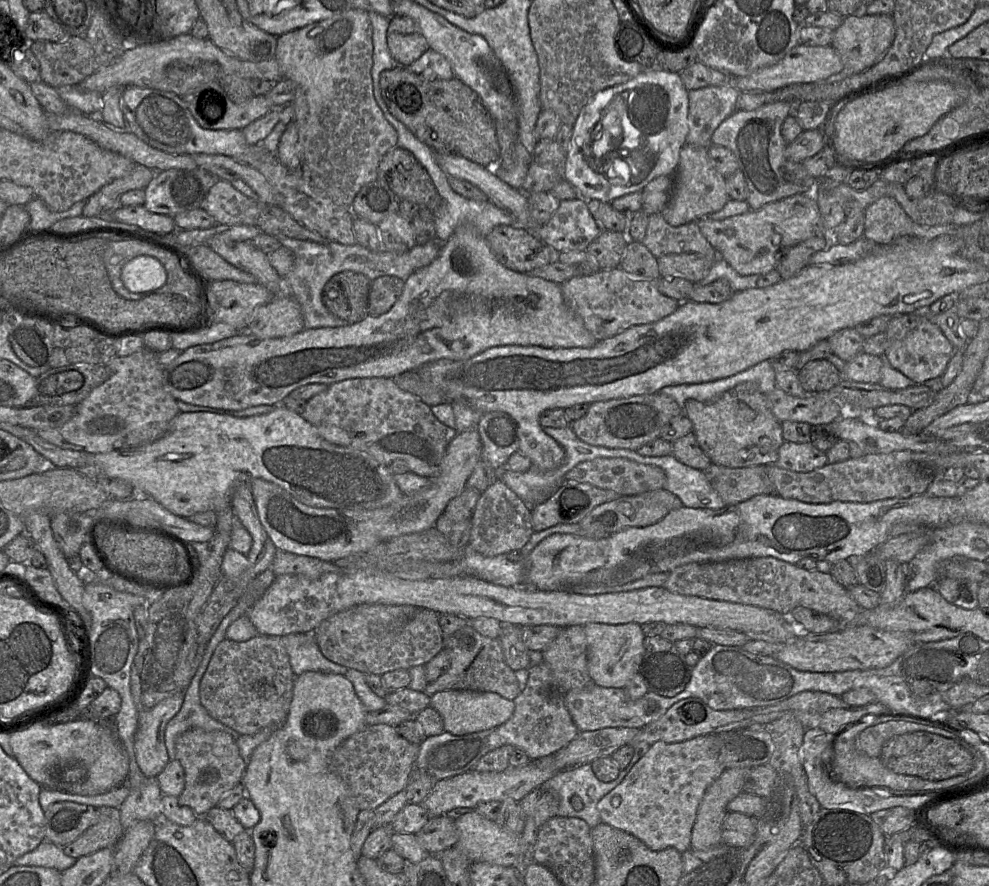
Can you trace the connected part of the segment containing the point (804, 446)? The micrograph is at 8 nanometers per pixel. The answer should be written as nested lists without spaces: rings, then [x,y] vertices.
[[[784,441],[778,450],[775,465],[779,468],[810,472],[827,464],[826,454],[810,443],[793,443]]]

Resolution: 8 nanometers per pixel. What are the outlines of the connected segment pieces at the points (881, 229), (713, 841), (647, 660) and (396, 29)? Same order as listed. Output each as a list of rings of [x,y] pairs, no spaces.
[[[889,196],[881,197],[864,210],[863,237],[878,245],[887,245],[899,237],[933,241],[956,231],[952,223],[922,226],[915,223],[900,204]]]
[[[726,768],[707,788],[692,828],[690,849],[707,850],[722,843],[727,804],[742,792],[751,768]]]
[[[646,636],[645,654],[639,672],[648,690],[673,697],[684,690],[691,678],[692,667],[674,643],[657,636]]]
[[[406,16],[390,17],[387,45],[398,66],[410,66],[430,49],[417,23]]]

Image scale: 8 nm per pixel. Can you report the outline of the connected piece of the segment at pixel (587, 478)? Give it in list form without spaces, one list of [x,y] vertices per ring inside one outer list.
[[[596,458],[581,462],[567,472],[560,485],[553,490],[553,494],[567,481],[589,483],[601,489],[612,490],[620,496],[636,496],[653,490],[665,489],[667,477],[665,472],[657,466],[637,463],[626,458]]]

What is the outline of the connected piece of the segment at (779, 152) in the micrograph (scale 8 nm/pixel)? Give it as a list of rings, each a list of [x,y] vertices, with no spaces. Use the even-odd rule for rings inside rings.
[[[790,101],[765,104],[754,110],[737,109],[711,137],[711,145],[724,146],[737,157],[747,184],[747,202],[751,210],[759,210],[766,204],[795,194],[811,194],[814,191],[815,178],[807,172],[803,163],[793,162],[785,154],[788,143],[781,128],[785,118],[794,114],[794,110],[795,103]]]

